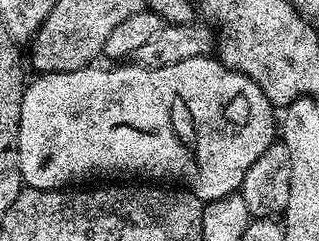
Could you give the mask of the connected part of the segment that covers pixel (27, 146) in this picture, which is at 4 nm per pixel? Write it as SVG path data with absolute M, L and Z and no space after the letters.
M199 55L198 57L190 57L190 61L178 61L178 65L166 65L165 67L142 67L139 65L131 65L132 67L124 67L128 65L108 65L112 67L104 68L101 65L89 65L78 69L77 71L49 71L40 73L35 76L36 80L29 82L24 88L24 96L22 97L22 117L20 118L20 128L18 129L18 165L20 166L20 178L25 188L33 187L39 191L59 191L61 189L71 188L73 185L80 185L83 179L96 179L92 181L100 181L103 175L129 175L132 179L144 179L140 181L167 181L172 185L179 185L181 188L192 191L202 200L204 204L213 203L215 199L221 199L227 195L235 195L239 192L240 186L243 185L243 175L252 166L258 157L262 156L266 150L270 149L273 143L278 139L278 115L272 106L272 102L266 97L266 93L262 93L262 89L258 89L258 85L254 85L254 81L250 81L250 77L246 77L237 71L231 71L230 68L221 63L219 58L209 57L208 55Z

